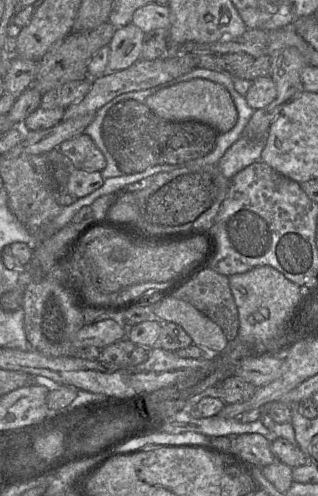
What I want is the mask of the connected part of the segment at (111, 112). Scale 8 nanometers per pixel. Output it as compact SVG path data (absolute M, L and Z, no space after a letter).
M112 99L96 112L85 133L92 138L105 159L112 157L118 169L127 175L140 173L156 165L180 164L202 158L213 151L219 135L213 127L199 121L166 121L152 112L145 103L133 99L126 99L117 104Z

